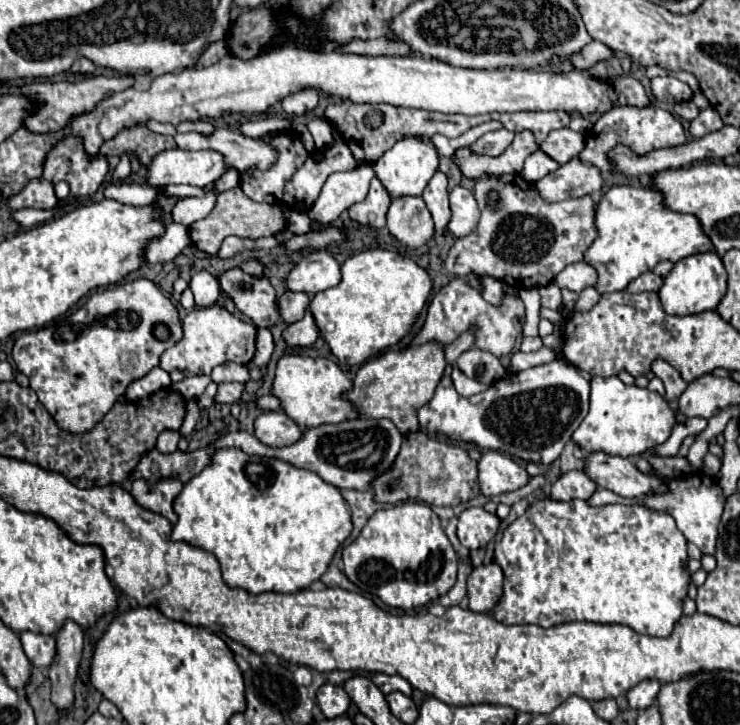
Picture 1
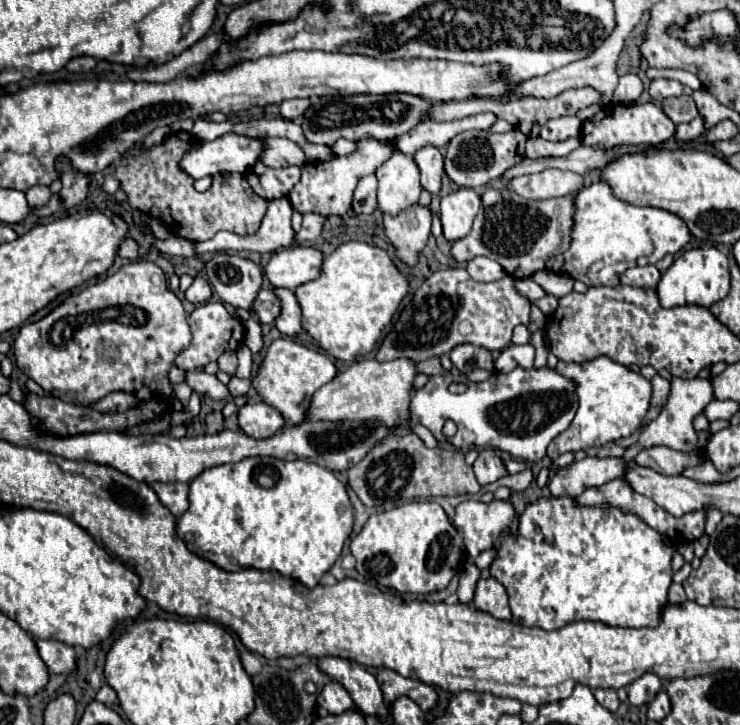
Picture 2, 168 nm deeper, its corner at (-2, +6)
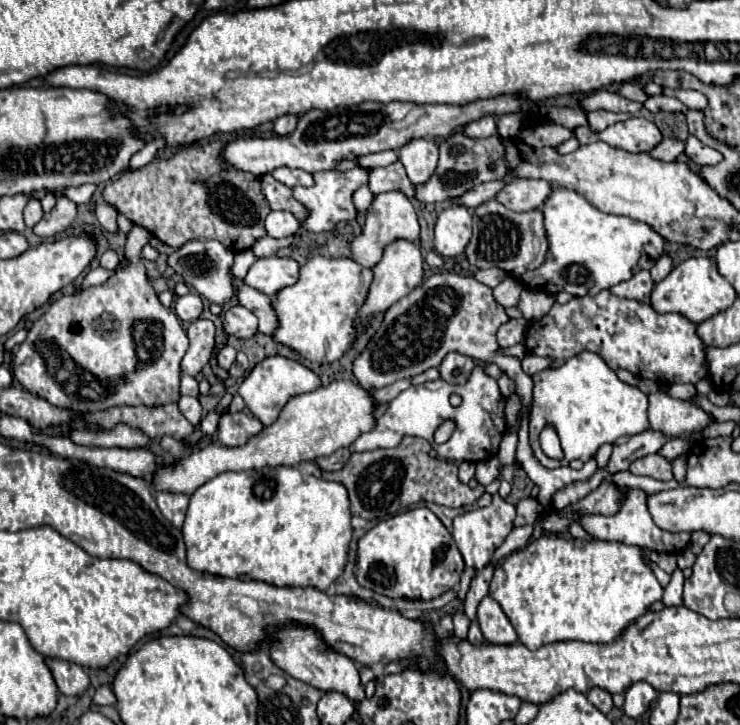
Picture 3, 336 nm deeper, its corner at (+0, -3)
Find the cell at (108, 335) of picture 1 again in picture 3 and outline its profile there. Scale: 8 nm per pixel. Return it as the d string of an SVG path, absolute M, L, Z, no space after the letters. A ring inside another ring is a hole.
M133 226L125 244L125 268L117 268L105 284L55 300L31 326L27 340L17 348L13 358L13 374L25 390L53 406L73 408L79 412L105 410L111 406L163 406L181 398L179 362L189 348L189 340L177 314L161 306L153 286L147 280L145 266L139 258L147 238L149 232L145 228Z

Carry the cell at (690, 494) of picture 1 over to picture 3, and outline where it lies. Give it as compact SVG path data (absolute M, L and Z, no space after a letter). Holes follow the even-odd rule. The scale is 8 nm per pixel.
M627 488L625 498L621 502L621 510L615 516L581 516L581 526L595 536L597 540L609 540L609 542L621 542L627 546L639 546L639 548L649 548L657 552L667 552L667 554L679 554L689 546L689 532L665 532L661 530L649 510L647 510L647 494L637 488Z

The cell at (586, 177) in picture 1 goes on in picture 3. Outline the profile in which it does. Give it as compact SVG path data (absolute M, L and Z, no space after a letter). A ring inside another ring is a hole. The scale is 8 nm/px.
M513 178L495 196L495 200L513 212L527 212L527 210L539 208L547 200L549 192L551 192L551 186L545 180Z

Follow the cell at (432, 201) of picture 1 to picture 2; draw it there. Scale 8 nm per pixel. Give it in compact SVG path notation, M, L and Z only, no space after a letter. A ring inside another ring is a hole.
M423 147L415 153L415 161L421 169L421 185L429 193L437 195L441 191L441 177L443 177L443 155L435 147Z

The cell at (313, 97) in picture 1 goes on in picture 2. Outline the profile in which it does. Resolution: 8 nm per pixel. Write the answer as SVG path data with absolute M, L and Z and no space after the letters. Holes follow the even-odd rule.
M289 99L289 101L283 101L283 103L281 103L281 115L283 115L285 119L295 121L295 119L303 117L303 113L307 111L309 105L311 105L309 99Z

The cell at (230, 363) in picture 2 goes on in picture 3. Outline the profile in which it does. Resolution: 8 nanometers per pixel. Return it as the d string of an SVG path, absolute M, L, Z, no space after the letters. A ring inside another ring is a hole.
M225 346L223 350L219 350L219 354L217 354L217 362L219 362L219 368L225 368L225 370L229 370L231 368L231 364L235 362L235 354L237 354L237 350L233 348L233 346Z

